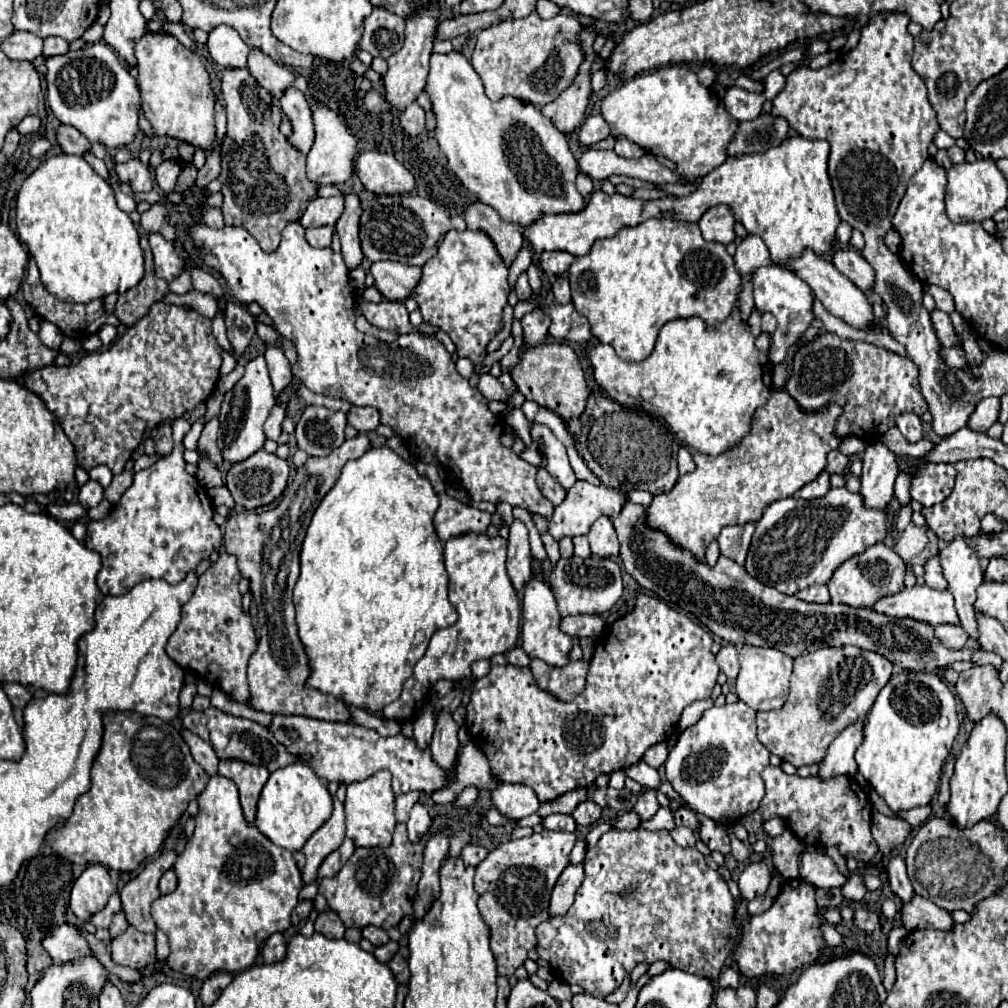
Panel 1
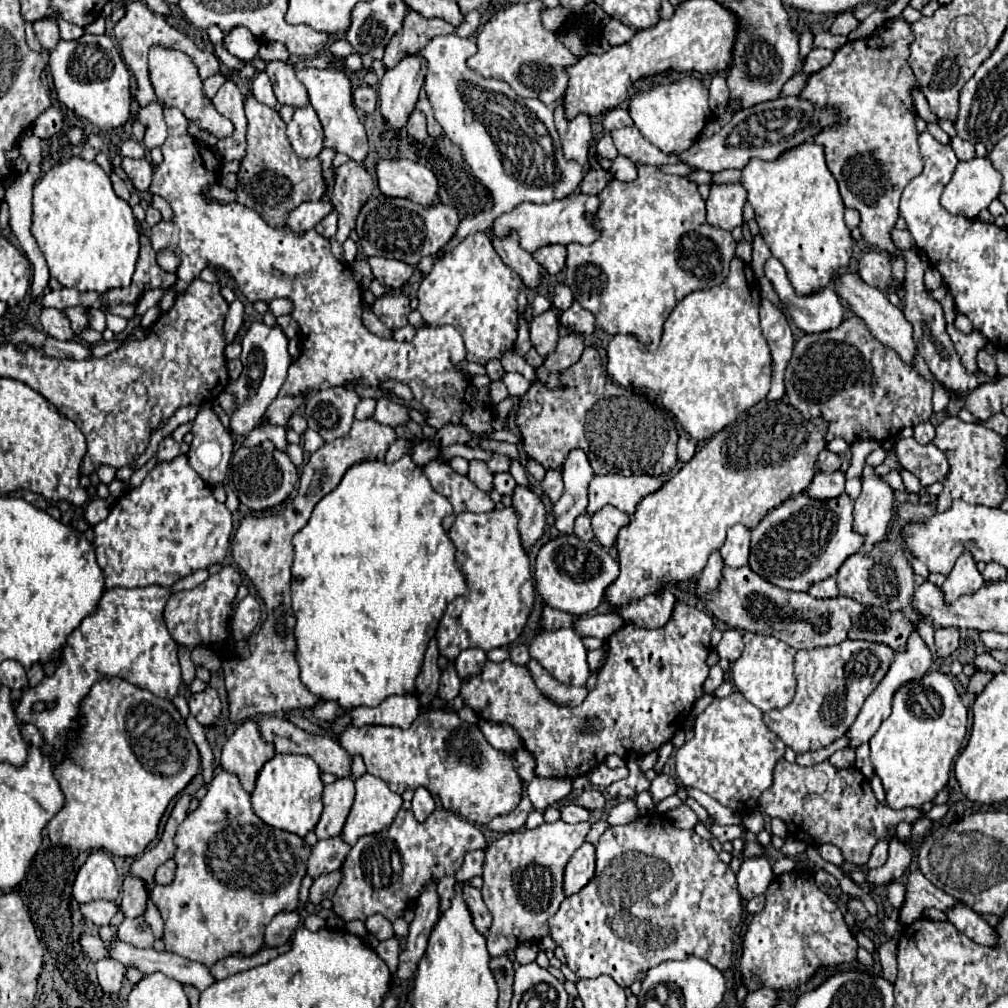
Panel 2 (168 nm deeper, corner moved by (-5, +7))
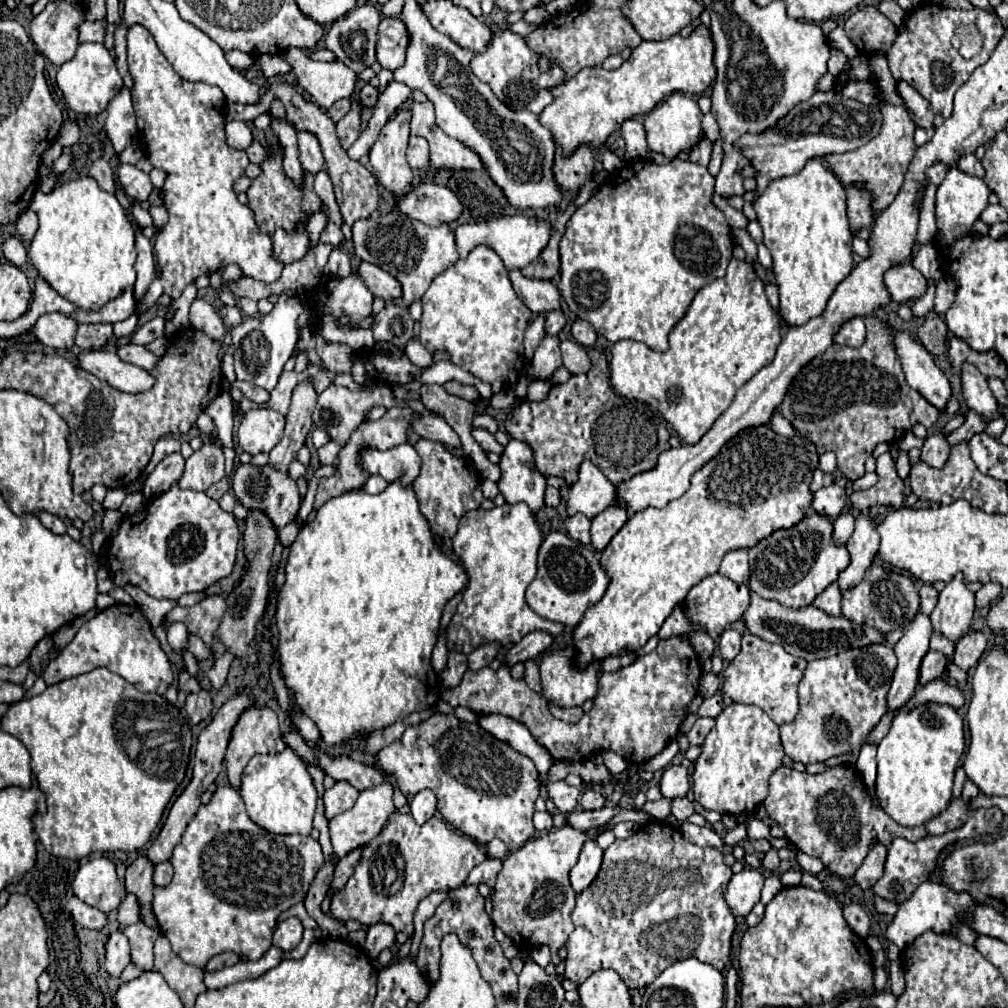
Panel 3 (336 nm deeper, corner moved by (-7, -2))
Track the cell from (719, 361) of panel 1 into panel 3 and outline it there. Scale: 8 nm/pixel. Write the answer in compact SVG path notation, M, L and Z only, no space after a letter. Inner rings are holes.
M732 258L724 278L698 290L682 320L672 328L668 340L670 348L662 354L652 352L646 344L636 340L618 340L610 350L610 382L612 388L626 398L658 406L660 414L672 424L678 436L686 444L696 444L732 404L736 390L774 360L780 344L780 318L768 304L764 284L756 276L754 268L746 260Z

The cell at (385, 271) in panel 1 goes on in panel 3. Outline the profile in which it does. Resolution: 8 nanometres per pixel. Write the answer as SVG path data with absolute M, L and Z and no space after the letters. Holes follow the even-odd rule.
M362 262L360 264L360 270L358 270L360 278L364 280L366 288L374 294L374 296L380 296L384 300L396 300L402 296L402 288L400 288L400 282L386 270L374 266L374 264L368 264L368 262Z

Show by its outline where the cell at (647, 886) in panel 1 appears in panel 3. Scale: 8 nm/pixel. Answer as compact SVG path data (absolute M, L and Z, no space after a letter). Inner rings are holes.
M650 820L644 824L644 828L638 828L630 838L626 840L616 840L614 844L610 844L606 850L604 850L604 862L602 862L602 868L598 872L598 876L594 878L594 882L582 892L578 894L576 898L576 908L572 910L572 922L574 922L574 932L570 934L568 942L564 944L566 950L568 950L568 956L564 960L566 964L566 970L564 970L564 978L568 978L570 982L574 982L576 986L580 986L584 980L588 980L594 972L598 970L616 970L620 974L620 978L624 980L624 984L632 990L642 990L646 988L648 984L654 982L654 978L660 976L662 970L666 970L668 966L672 966L674 962L678 960L686 960L686 958L698 958L700 962L704 964L710 964L714 966L716 970L724 970L728 960L730 960L730 948L732 948L732 934L734 934L734 928L736 928L736 918L730 910L730 906L726 904L724 900L724 894L726 894L726 888L728 888L728 882L732 878L732 870L728 866L724 866L722 862L722 854L714 848L700 848L688 840L682 838L680 830L672 828L670 824L664 822L664 828Z

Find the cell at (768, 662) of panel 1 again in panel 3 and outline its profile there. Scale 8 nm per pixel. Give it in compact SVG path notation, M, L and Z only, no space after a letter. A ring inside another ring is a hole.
M746 632L742 636L742 652L722 670L722 692L734 702L762 708L776 724L788 724L798 712L798 682L806 668L806 660L788 654L780 644L770 644Z

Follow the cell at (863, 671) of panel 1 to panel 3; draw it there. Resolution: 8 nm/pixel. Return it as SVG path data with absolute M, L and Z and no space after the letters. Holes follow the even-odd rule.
M870 644L868 648L854 648L808 662L798 686L800 712L794 722L780 726L784 752L794 762L810 764L860 748L862 740L884 716L884 700L894 670L896 656L886 644Z

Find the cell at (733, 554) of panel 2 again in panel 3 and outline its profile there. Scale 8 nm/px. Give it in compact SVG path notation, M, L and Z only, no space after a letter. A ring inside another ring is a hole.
M730 550L720 564L720 574L738 584L748 586L748 572L748 550Z

